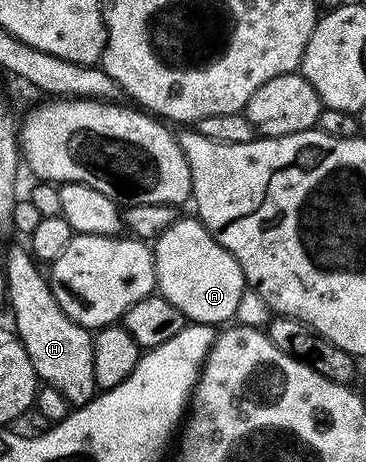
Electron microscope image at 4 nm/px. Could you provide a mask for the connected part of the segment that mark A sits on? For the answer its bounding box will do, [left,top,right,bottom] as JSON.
[153,217,247,327]

